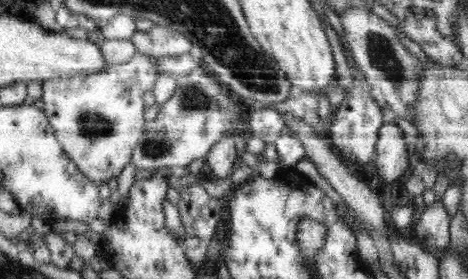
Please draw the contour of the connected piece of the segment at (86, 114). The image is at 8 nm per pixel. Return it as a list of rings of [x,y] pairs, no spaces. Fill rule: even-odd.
[[[136,52],[130,61],[123,64],[110,65],[106,70],[88,75],[74,75],[58,77],[42,81],[44,101],[43,111],[49,119],[49,125],[55,132],[63,153],[78,170],[90,179],[96,187],[108,183],[112,178],[118,179],[121,171],[131,160],[133,149],[140,142],[140,137],[145,133],[144,95],[152,92],[152,87],[161,73],[152,56]]]

